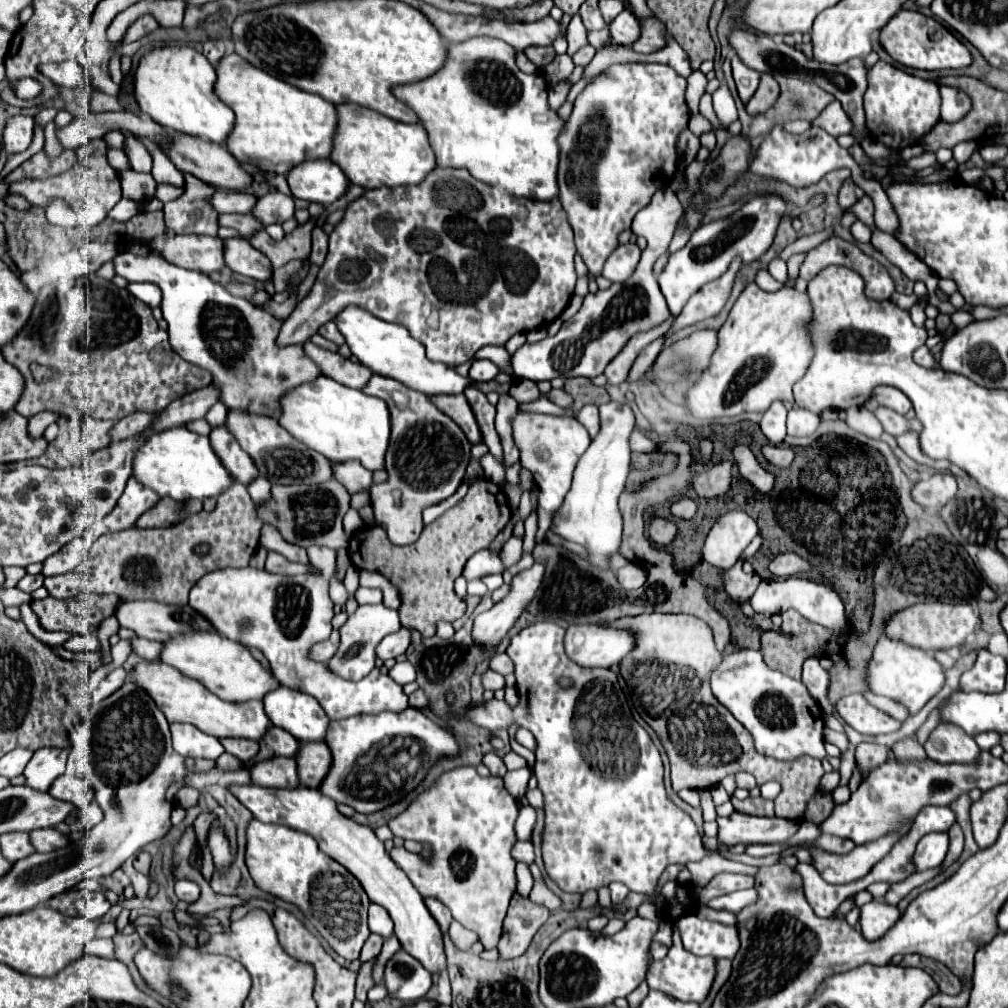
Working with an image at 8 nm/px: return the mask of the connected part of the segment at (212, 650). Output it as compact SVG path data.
M196 633L196 637L180 637L180 641L168 641L164 643L164 653L160 653L160 659L166 665L176 667L184 675L202 681L214 695L224 701L262 701L266 693L280 687L278 681L272 677L272 671L258 659L254 659L250 651L218 633Z

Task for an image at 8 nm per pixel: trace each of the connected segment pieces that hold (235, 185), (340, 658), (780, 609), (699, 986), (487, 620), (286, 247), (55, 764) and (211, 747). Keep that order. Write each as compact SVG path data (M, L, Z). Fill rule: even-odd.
M176 135L172 145L162 147L166 155L172 159L172 163L186 173L192 173L194 177L202 179L208 185L230 189L230 191L246 191L252 185L252 175L242 169L242 165L234 159L234 155L224 145L212 145L210 141L188 137L188 135Z
M378 603L378 605L358 605L358 609L348 617L348 621L340 627L340 649L336 653L336 657L332 657L328 661L328 665L340 673L344 679L352 679L352 681L360 681L362 677L366 677L376 663L376 647L378 643L392 631L396 631L400 627L400 617L396 609L388 609L386 605Z
M788 577L781 580L760 581L758 588L750 599L750 605L756 613L772 615L772 613L784 613L788 609L796 609L802 613L806 619L812 623L818 623L826 627L830 633L840 633L846 629L846 613L844 613L844 603L840 601L838 593L824 583L816 583L800 577Z
M674 929L674 945L668 949L668 955L662 961L654 961L652 967L648 969L646 981L650 985L650 989L662 991L674 999L680 1001L696 1001L702 1003L710 991L710 985L714 981L714 957L696 957L692 953L688 953Z
M534 563L528 571L518 573L512 583L508 595L496 603L490 611L480 613L474 619L474 639L484 647L494 647L502 637L514 627L516 619L526 611L530 601L534 599L540 583L544 581L544 563Z
M310 219L306 225L296 227L290 235L286 235L282 241L272 241L264 229L252 233L246 237L246 241L262 251L266 257L270 257L274 269L286 265L288 261L294 259L306 259L310 253L310 233L314 227L314 219Z
M42 747L34 751L34 757L24 769L26 785L38 791L48 791L52 781L64 773L66 759L68 759L68 749Z
M170 723L172 731L172 743L174 749L184 757L204 757L204 759L216 759L224 753L224 747L220 739L202 733L194 725L188 723Z

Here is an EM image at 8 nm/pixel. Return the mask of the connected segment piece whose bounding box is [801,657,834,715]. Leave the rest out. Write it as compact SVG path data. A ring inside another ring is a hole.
M810 657L804 661L804 671L802 671L801 680L806 683L806 688L810 695L818 701L820 709L826 715L834 713L834 705L828 699L828 671L822 669L816 657Z

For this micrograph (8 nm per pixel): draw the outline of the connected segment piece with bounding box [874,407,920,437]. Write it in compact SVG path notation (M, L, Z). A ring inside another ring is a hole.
M878 407L878 409L874 411L874 415L876 415L878 421L882 423L884 431L890 433L890 435L894 435L894 437L902 435L902 433L908 431L908 429L920 431L920 423L918 423L916 419L910 419L910 421L908 421L906 417L898 415L896 411L892 411L892 409L888 409L888 407Z

